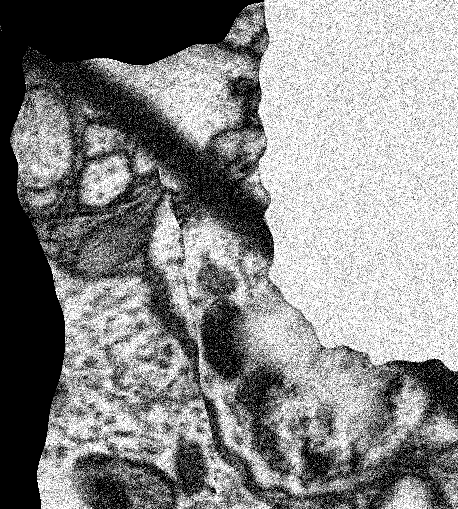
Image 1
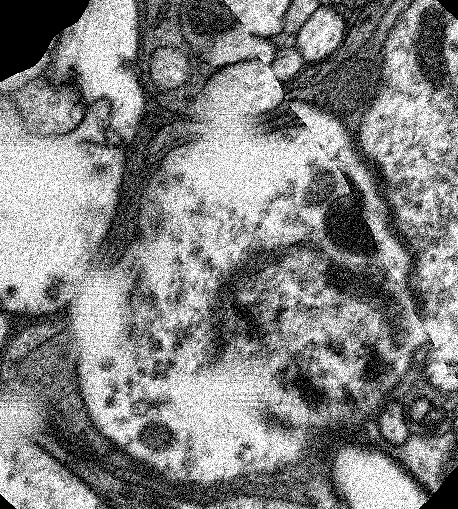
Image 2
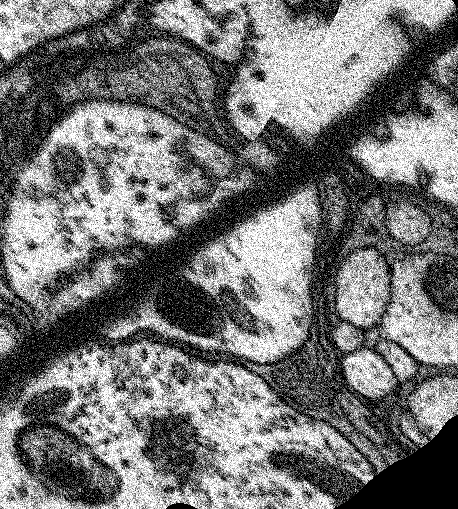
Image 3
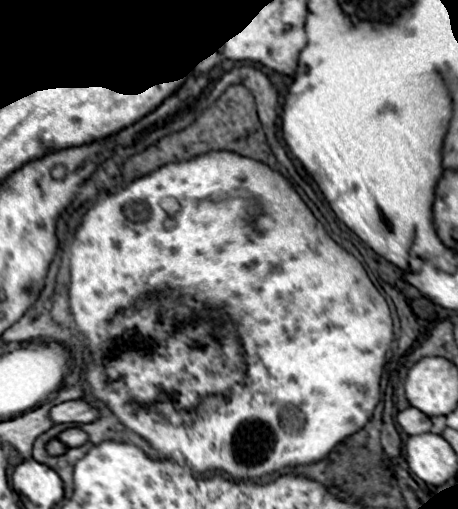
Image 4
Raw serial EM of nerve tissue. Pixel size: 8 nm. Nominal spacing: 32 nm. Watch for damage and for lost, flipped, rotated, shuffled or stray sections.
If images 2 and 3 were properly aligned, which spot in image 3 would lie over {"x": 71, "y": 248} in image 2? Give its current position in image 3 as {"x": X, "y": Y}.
{"x": 304, "y": 118}

